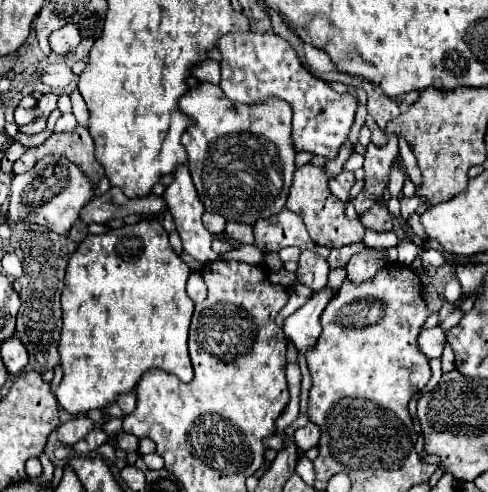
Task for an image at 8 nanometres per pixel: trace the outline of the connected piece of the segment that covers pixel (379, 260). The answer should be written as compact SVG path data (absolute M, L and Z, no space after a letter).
M365 247L361 253L353 255L347 263L347 279L355 281L355 283L363 283L371 277L375 277L375 273L379 269L383 269L389 263L387 252L385 249L373 249L373 247Z

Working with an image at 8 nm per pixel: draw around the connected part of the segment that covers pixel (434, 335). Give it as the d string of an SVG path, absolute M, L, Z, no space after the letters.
M433 327L433 329L423 329L421 331L421 337L417 339L419 343L419 349L429 357L441 357L443 353L443 347L445 347L445 333L441 331L441 327Z

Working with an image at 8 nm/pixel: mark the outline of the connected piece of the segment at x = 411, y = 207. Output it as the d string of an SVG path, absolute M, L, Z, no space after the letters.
M403 197L401 199L401 215L403 215L403 219L407 219L411 213L415 213L415 209L417 209L417 205L423 205L425 201L421 199L421 197Z

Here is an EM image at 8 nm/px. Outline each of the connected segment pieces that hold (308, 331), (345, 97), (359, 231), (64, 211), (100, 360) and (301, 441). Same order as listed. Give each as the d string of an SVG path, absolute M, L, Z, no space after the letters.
M325 285L323 289L313 291L313 295L307 299L307 303L303 307L299 307L291 317L285 319L283 331L297 345L297 349L301 353L305 353L311 345L315 345L315 341L321 333L319 317L333 295L335 293Z
M231 33L221 37L221 89L233 103L255 105L271 97L285 99L293 109L291 139L295 151L309 151L313 155L335 159L339 149L347 143L351 125L355 121L357 99L351 93L335 93L325 81L313 77L299 61L295 49L273 33Z
M303 165L295 171L293 175L293 183L289 187L289 197L287 197L287 209L295 211L301 215L311 239L317 245L323 247L343 247L343 245L351 245L363 239L365 227L361 225L361 221L351 221L345 215L345 205L339 205L339 201L335 201L335 197L331 197L329 185L327 185L327 177L323 173L321 167L317 165Z
M43 157L31 171L15 175L11 181L11 195L9 195L9 205L7 205L7 217L11 223L29 223L29 225L41 225L47 227L49 231L55 231L59 235L67 235L71 225L77 221L79 211L93 199L93 185L87 177L83 177L81 169L67 161L65 157Z
M157 219L139 221L131 227L111 229L103 235L87 235L71 255L61 295L63 329L61 329L61 367L63 379L55 389L59 405L75 415L91 409L103 409L117 401L119 395L131 393L141 375L149 369L175 373L183 383L193 379L193 367L187 353L187 333L193 315L193 301L185 293L189 267L171 249L169 235Z
M311 421L305 427L299 427L295 431L295 443L303 451L307 451L311 447L317 447L317 443L319 443L319 427L315 423L311 423Z

